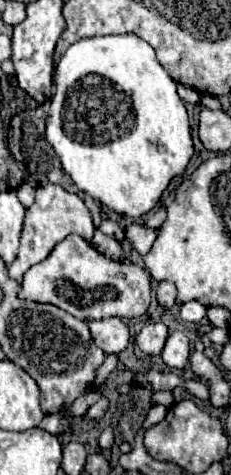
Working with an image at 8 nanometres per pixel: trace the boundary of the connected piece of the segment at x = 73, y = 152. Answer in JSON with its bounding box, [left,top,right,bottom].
[46,34,194,218]

